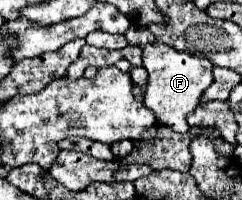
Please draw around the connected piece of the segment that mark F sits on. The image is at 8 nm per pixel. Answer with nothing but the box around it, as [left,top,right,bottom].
[142,42,212,132]

